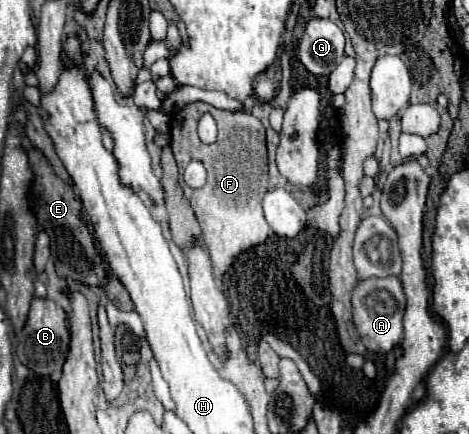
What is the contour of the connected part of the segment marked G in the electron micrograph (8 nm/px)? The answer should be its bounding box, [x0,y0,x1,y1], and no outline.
[299,18,345,76]

